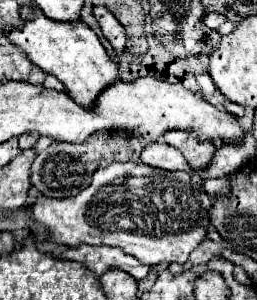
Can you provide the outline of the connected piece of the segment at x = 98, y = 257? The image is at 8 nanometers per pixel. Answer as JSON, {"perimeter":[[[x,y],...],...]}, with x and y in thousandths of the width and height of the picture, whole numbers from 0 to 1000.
{"perimeter":[[[249,823],[249,863],[335,883],[381,923],[428,897],[475,897],[545,937],[584,910],[584,890],[545,883],[537,863],[482,850],[451,823]]]}

